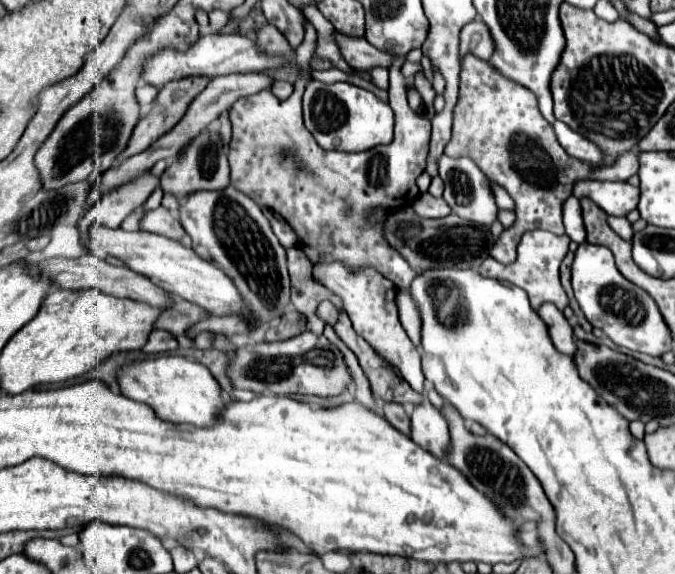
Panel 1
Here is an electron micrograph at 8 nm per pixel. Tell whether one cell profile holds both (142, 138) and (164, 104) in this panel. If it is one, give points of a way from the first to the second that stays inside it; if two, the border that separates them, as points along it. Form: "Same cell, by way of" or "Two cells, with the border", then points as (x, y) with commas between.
Same cell, by way of (145, 137)

